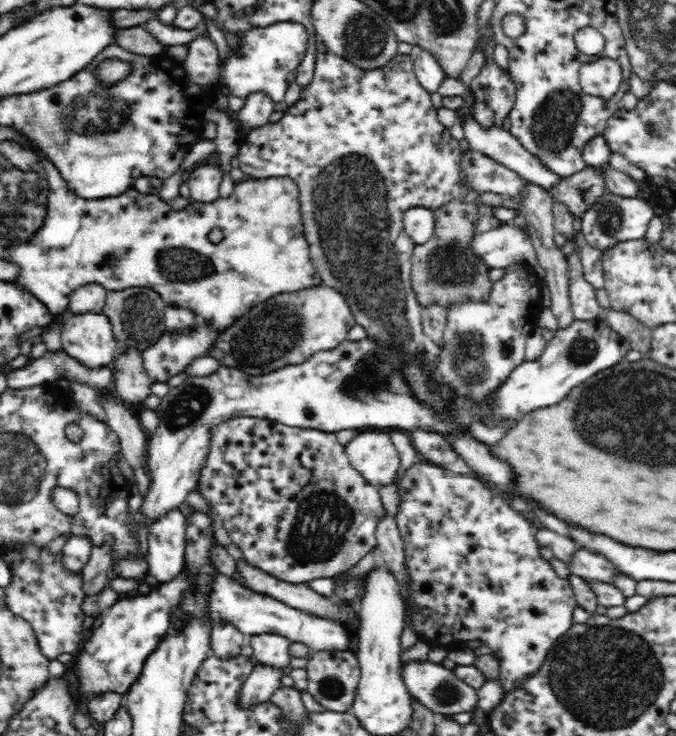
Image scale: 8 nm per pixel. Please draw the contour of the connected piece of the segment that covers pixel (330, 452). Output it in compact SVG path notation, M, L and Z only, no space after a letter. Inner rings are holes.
M236 415L213 426L209 430L208 454L204 458L204 466L198 470L199 492L209 502L211 509L220 516L224 528L232 542L242 551L243 558L250 565L260 568L262 571L275 576L276 578L292 582L308 583L316 578L333 578L338 574L348 571L356 565L370 550L376 548L377 540L375 530L378 521L386 514L380 500L378 487L371 485L360 473L350 464L345 446L336 439L336 433L313 430L312 428L287 426L280 422L274 422L262 418L249 418L249 416Z

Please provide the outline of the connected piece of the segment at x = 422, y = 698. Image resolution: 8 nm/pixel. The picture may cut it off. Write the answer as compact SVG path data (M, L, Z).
M434 660L406 661L401 663L401 675L415 701L429 708L438 718L459 712L472 712L477 708L477 689L456 677L454 669L448 669Z

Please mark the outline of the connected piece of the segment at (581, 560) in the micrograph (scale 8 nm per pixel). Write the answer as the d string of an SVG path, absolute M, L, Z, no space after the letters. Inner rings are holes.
M580 548L574 554L573 560L567 564L572 575L587 581L610 583L622 571L602 554L594 553L586 548Z

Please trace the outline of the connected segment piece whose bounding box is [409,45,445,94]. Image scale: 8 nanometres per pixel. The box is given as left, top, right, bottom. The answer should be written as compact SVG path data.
M418 45L412 47L409 57L412 59L413 69L420 85L430 94L437 92L442 84L442 79L445 77L440 62L428 49Z

